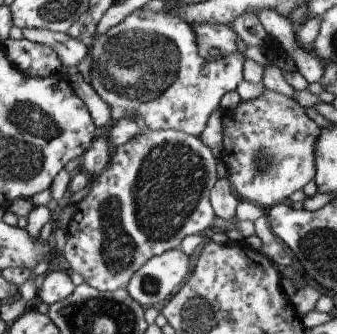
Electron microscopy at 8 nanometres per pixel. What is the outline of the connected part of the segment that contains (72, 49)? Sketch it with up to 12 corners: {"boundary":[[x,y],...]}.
{"boundary":[[49,29],[22,31],[25,39],[53,48],[63,68],[77,67],[88,46]]}

